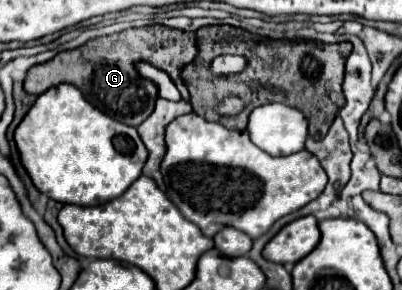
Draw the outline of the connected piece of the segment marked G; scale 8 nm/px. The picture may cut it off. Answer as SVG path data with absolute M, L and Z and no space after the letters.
M158 24L130 28L94 38L76 50L60 52L52 60L32 66L26 74L24 90L28 94L38 96L52 86L68 82L74 84L86 96L86 100L90 100L90 104L106 112L110 118L124 122L128 126L140 126L152 114L152 106L156 100L156 86L136 72L134 62L146 60L156 68L170 72L170 78L180 78L180 70L188 62L192 62L196 52L198 50L194 32L174 30Z

